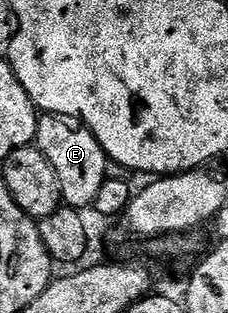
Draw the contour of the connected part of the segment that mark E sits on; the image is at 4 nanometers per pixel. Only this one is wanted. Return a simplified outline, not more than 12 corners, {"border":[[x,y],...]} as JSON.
{"border":[[42,113],[34,143],[63,204],[93,208],[106,150],[79,119]]}

